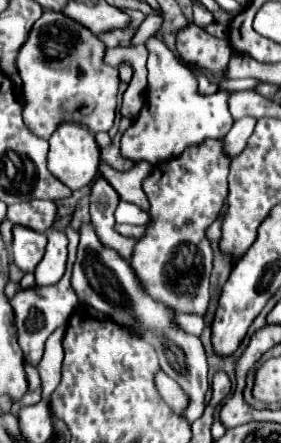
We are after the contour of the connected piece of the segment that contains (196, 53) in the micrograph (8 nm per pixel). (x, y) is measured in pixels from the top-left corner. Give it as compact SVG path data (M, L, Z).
M190 23L176 35L176 51L180 59L190 59L196 65L204 67L214 75L214 79L228 79L228 61L232 55L232 47L224 39L216 39L208 35L198 25Z

